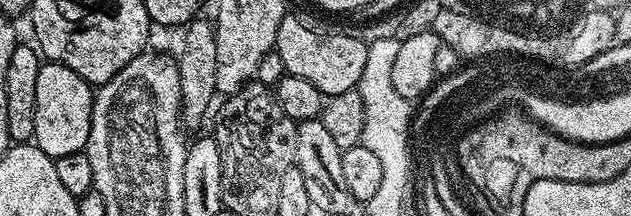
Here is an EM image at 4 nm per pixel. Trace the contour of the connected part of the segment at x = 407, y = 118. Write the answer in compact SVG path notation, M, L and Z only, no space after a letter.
M393 36L370 41L367 44L365 70L361 70L357 89L361 94L361 102L365 102L365 130L362 144L373 150L373 154L377 154L381 164L385 164L387 168L385 174L397 174L397 172L405 172L405 168L413 168L413 155L405 154L405 144L401 142L401 134L397 134L397 132L411 131L413 117L412 101L401 98L401 94L397 94L395 85L398 49L399 40Z

